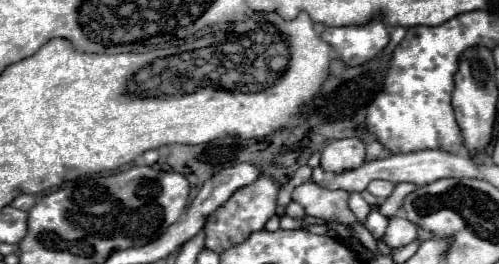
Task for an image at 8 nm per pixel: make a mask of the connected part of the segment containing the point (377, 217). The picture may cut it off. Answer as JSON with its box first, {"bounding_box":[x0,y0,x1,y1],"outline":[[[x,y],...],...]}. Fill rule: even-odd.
{"bounding_box":[365,210,389,238],"outline":[[[373,210],[373,212],[367,216],[367,220],[365,220],[365,228],[367,228],[375,238],[381,238],[381,236],[385,234],[387,224],[389,224],[389,218],[383,216],[381,212],[375,212],[375,210]]]}

